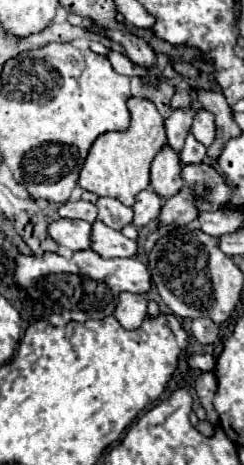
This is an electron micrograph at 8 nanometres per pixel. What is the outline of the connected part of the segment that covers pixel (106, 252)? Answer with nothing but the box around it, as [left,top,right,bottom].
[91,220,137,258]

